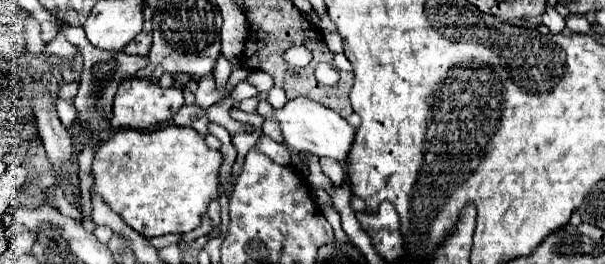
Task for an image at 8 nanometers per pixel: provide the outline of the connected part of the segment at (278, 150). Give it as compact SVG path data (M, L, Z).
M260 135L258 141L256 141L256 145L254 145L254 149L262 151L264 155L268 155L272 161L276 161L280 165L288 165L290 163L290 151L288 151L288 147L282 145L282 143L278 143L278 141L274 141L274 139L270 139L268 135Z

